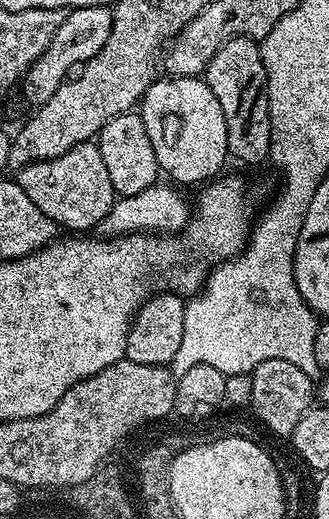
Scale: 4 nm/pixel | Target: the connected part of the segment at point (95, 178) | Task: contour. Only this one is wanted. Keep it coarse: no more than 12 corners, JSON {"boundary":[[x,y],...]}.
{"boundary":[[95,140],[19,170],[64,231],[95,230],[118,200]]}

